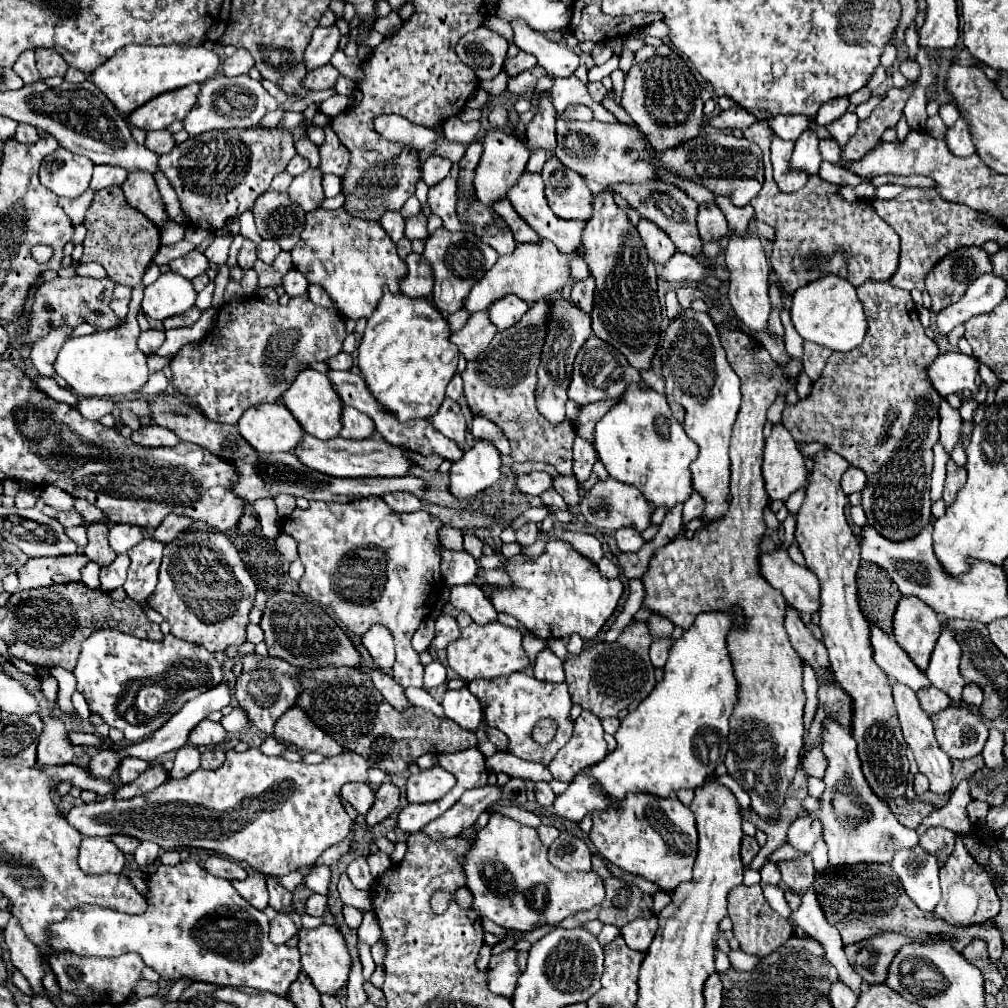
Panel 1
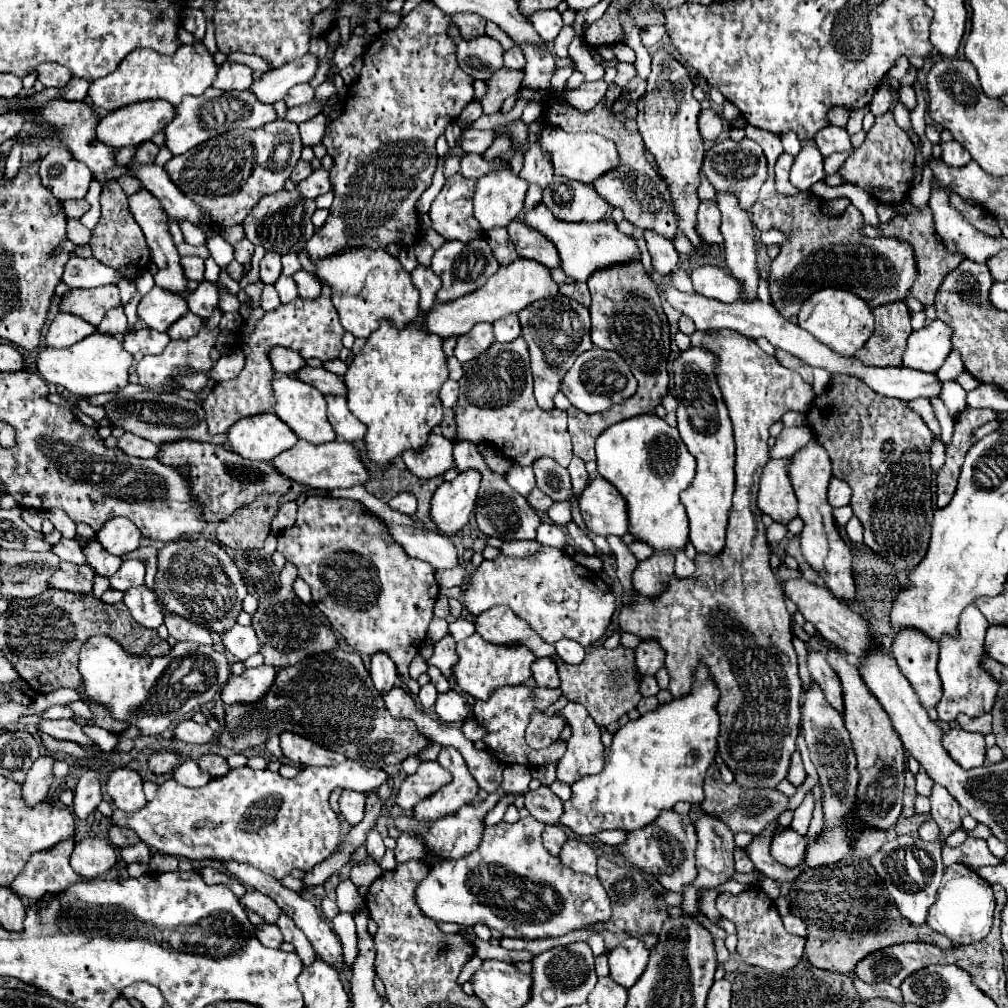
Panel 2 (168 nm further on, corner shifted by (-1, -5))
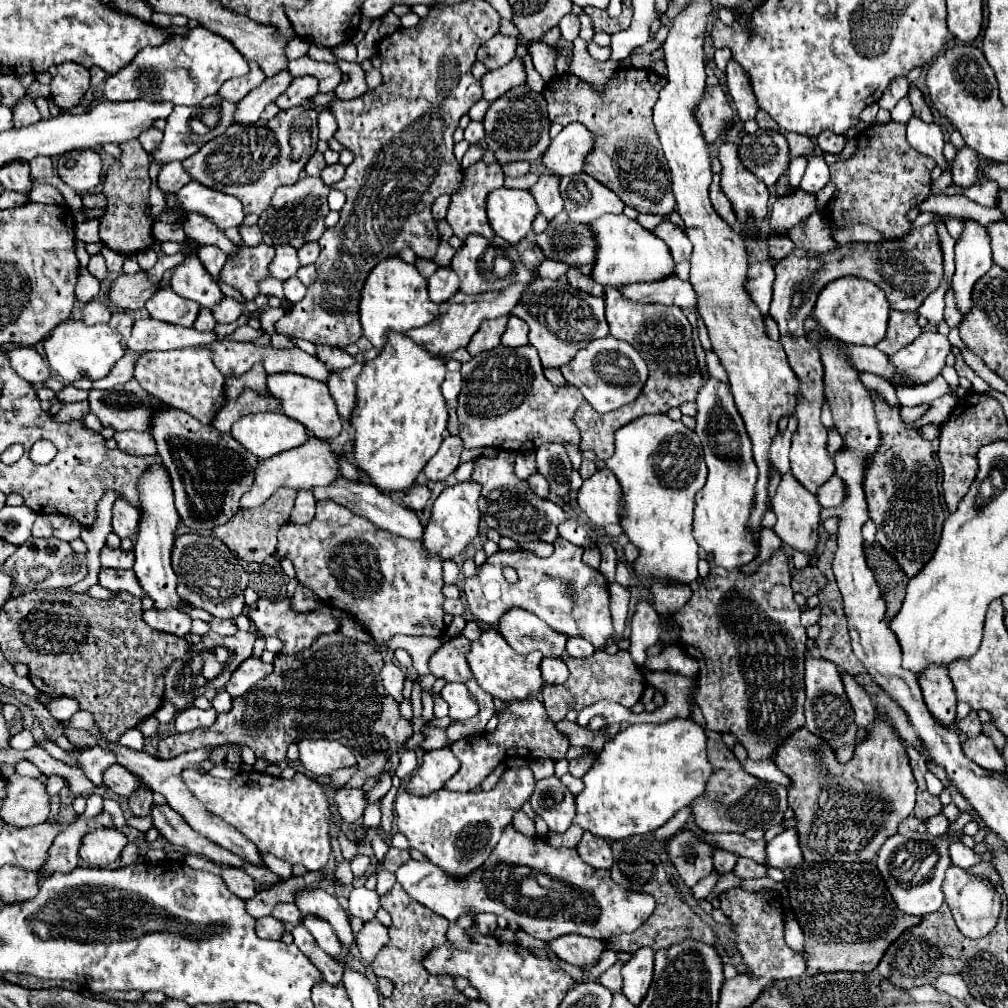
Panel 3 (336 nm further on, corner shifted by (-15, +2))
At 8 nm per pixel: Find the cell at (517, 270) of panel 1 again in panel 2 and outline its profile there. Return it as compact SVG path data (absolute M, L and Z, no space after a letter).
M518 259L508 267L500 267L496 271L496 275L490 277L482 289L468 293L466 297L460 297L458 301L436 303L424 315L422 327L426 329L426 333L438 335L440 339L460 337L460 335L466 335L476 323L482 323L482 321L494 323L500 317L522 311L526 305L530 305L542 297L554 297L554 295L558 295L558 285L552 281L550 269L542 267L538 261Z

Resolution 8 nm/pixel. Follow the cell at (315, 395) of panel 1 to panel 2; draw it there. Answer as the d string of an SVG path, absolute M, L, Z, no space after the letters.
M276 375L272 379L272 389L274 389L274 397L276 397L274 415L278 419L282 419L300 439L306 439L308 443L314 443L314 445L336 439L336 433L326 417L324 395L318 389L314 389L310 383L304 383L300 379L288 377L288 375Z

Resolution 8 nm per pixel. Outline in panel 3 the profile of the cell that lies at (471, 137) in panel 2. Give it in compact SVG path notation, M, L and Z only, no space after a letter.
M470 122L468 128L464 130L464 138L474 144L474 146L480 146L482 150L488 148L488 142L486 142L486 132L484 132L484 124L482 122Z

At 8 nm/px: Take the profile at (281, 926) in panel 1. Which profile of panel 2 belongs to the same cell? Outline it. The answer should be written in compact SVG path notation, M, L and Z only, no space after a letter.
M256 925L254 933L258 933L258 941L262 941L262 945L266 947L280 947L282 945L282 933L276 925Z

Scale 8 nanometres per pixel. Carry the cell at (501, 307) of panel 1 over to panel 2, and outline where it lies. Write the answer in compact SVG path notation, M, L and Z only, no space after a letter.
M516 315L502 317L492 323L494 325L494 337L498 343L510 343L520 335L520 323Z

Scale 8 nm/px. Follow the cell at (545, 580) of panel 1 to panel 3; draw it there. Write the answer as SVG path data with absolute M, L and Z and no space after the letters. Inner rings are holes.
M554 540L554 554L550 558L538 558L532 552L498 550L492 554L476 572L476 576L464 582L464 594L472 616L484 626L494 628L500 616L512 606L530 610L548 626L566 636L580 636L602 648L606 640L614 634L612 614L610 614L610 592L608 582L602 572L586 566L582 562L582 548L570 544L568 540ZM504 566L514 566L518 572L518 584L508 584L502 576Z

